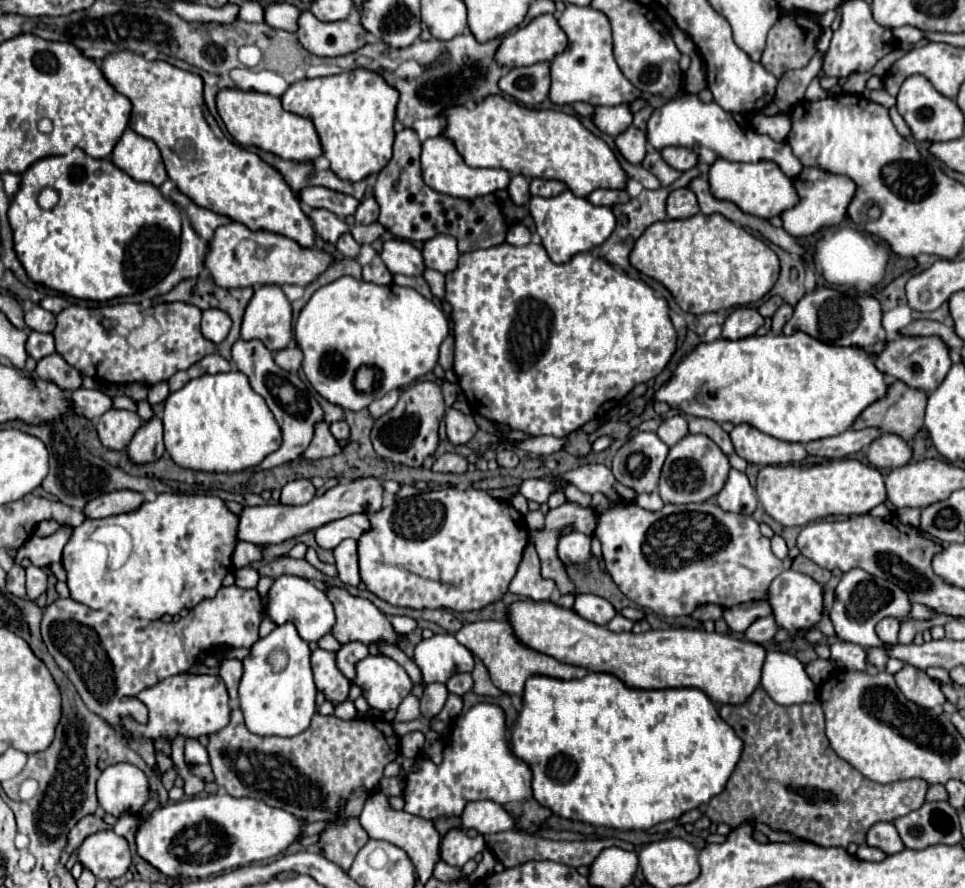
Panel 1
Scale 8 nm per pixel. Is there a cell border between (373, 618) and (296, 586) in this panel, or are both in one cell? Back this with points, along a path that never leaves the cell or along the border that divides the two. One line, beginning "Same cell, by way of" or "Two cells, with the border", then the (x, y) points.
Two cells, with the border (323, 587), (324, 592), (328, 595), (329, 601), (331, 601), (331, 603), (333, 604), (334, 612), (336, 615), (335, 625), (333, 625), (331, 632)

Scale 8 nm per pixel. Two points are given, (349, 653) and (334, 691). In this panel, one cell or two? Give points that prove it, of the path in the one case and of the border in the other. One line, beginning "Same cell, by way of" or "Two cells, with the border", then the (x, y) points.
Two cells, with the border (334, 652), (337, 669), (339, 669), (339, 671), (341, 671), (341, 673), (351, 681)

